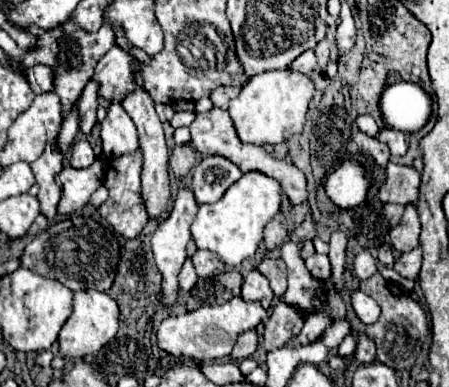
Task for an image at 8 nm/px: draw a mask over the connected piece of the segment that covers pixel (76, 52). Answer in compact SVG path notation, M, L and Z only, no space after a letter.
M66 20L64 24L48 30L44 36L38 36L34 46L28 48L24 56L24 66L32 68L36 64L44 64L52 68L54 74L54 92L58 94L62 102L62 118L70 114L70 110L76 106L86 82L92 78L94 68L98 60L114 46L114 34L108 24L104 24L98 32L86 32L78 28L72 20Z

